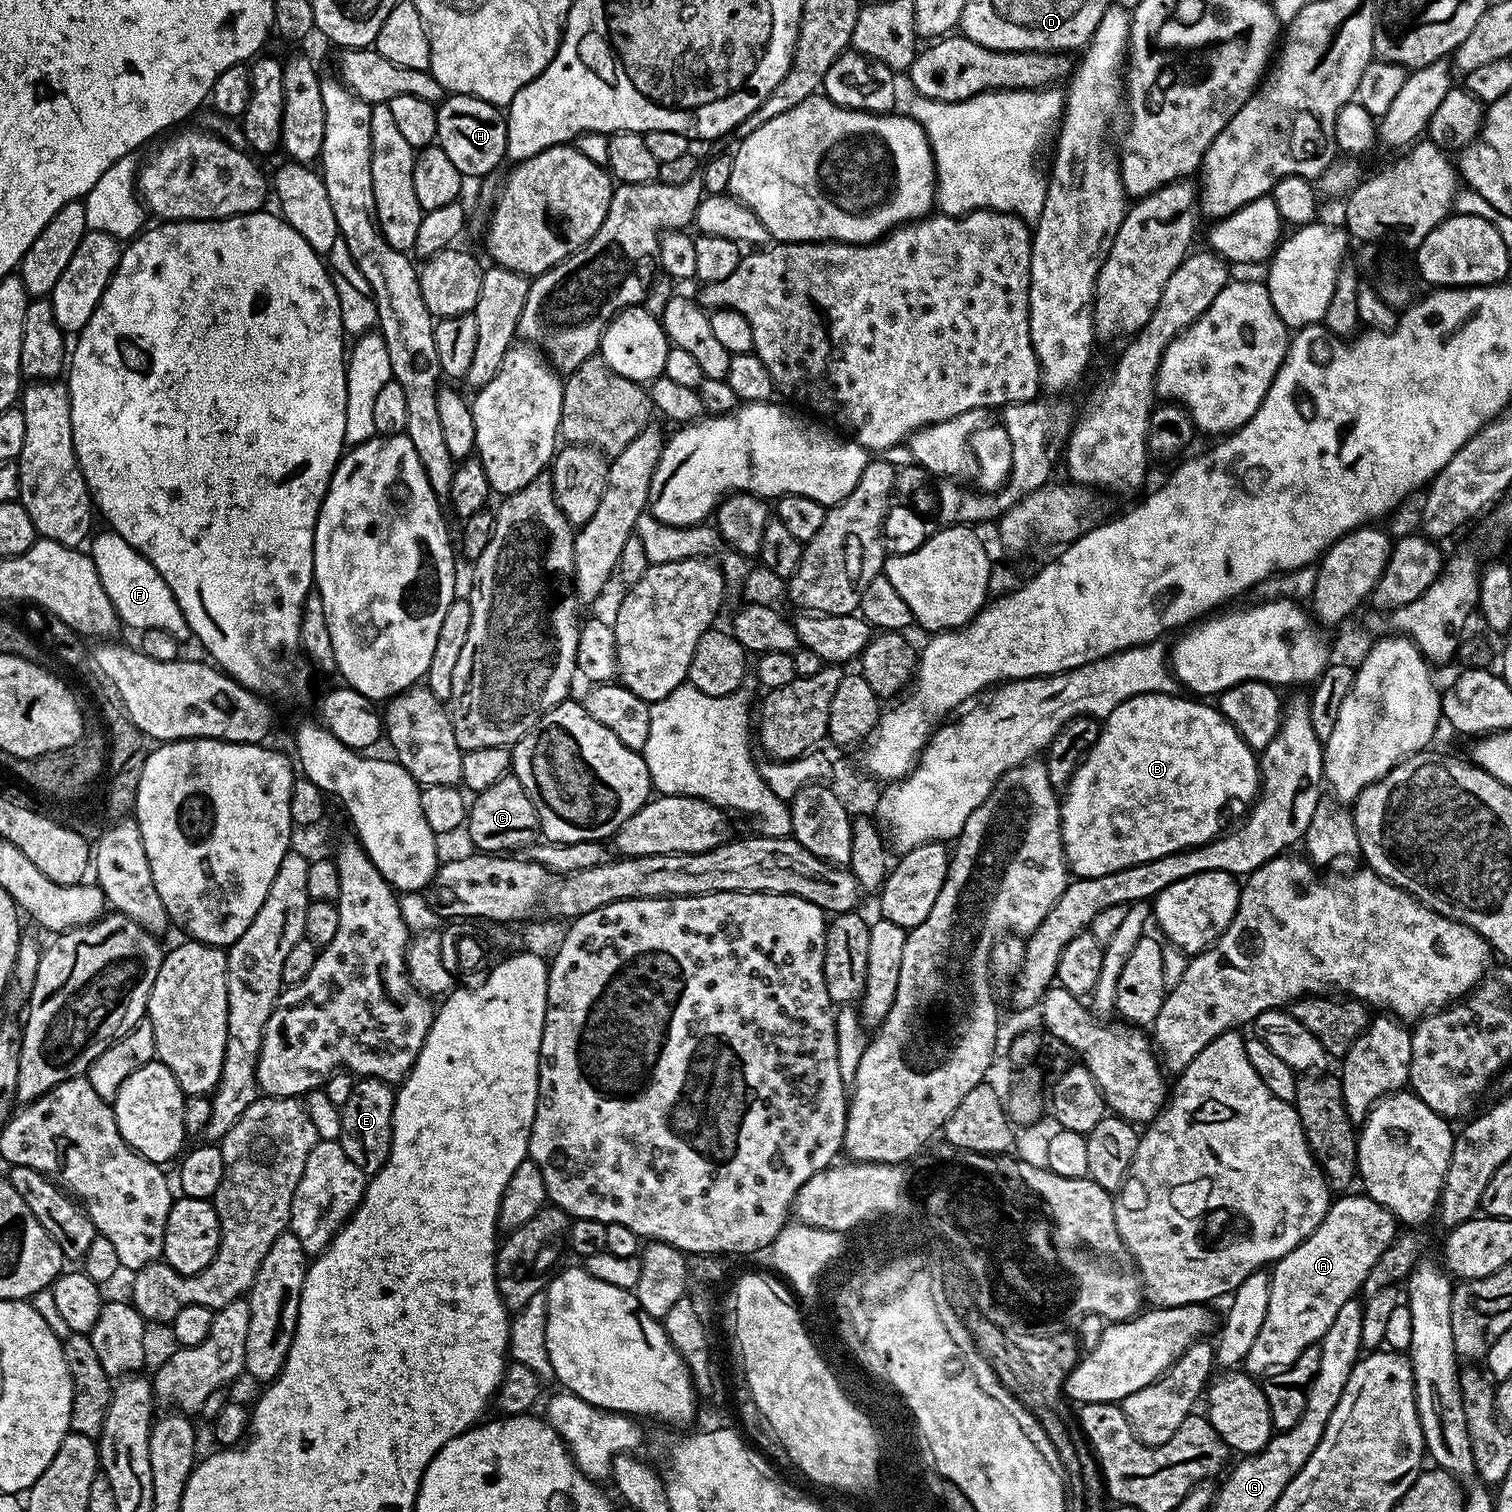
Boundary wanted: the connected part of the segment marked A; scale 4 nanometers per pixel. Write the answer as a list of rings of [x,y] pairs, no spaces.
[[[1359,1195],[1344,1196],[1341,1200],[1333,1199],[1320,1225],[1299,1246],[1290,1250],[1290,1254],[1276,1261],[1271,1269],[1266,1318],[1242,1363],[1243,1371],[1249,1376],[1260,1378],[1273,1370],[1289,1368],[1307,1348],[1319,1345],[1326,1330],[1330,1330],[1334,1323],[1338,1310],[1342,1310],[1346,1302],[1354,1299],[1366,1282],[1370,1270],[1384,1260],[1384,1251],[1398,1235],[1398,1220],[1392,1215],[1391,1210],[1372,1200],[1371,1195]]]

